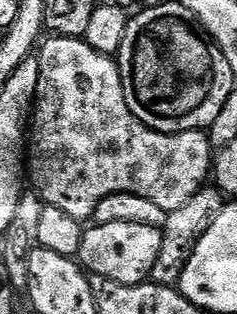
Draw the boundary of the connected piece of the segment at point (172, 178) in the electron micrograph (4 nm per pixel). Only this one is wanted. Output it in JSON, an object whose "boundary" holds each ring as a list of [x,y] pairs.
{"boundary":[[[53,36],[49,38],[49,41],[47,40],[40,45],[35,56],[39,62],[39,86],[37,87],[37,99],[33,101],[31,109],[31,135],[27,140],[27,176],[28,179],[29,176],[33,179],[34,185],[32,184],[32,187],[45,204],[59,206],[59,210],[71,214],[71,218],[85,222],[93,216],[95,206],[99,206],[99,202],[103,198],[107,198],[107,194],[130,192],[131,194],[139,194],[139,198],[148,198],[149,201],[155,202],[155,206],[163,206],[165,212],[171,213],[179,210],[179,206],[183,206],[183,202],[187,202],[187,198],[191,198],[191,194],[206,187],[211,176],[211,165],[215,152],[204,131],[156,132],[155,129],[148,128],[142,120],[135,118],[135,114],[131,114],[131,110],[127,106],[127,98],[123,94],[121,71],[117,68],[114,57],[99,54],[99,50],[95,50],[81,38]]]}

